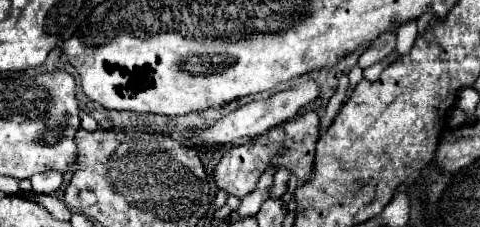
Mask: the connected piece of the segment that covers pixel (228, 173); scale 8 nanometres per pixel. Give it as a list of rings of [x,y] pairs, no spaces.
[[[307,110],[307,112],[291,118],[291,122],[287,122],[283,126],[273,126],[271,130],[267,130],[267,134],[261,134],[247,144],[229,148],[221,156],[221,160],[215,164],[215,172],[213,172],[215,186],[225,190],[227,194],[245,198],[247,194],[251,194],[255,190],[261,174],[267,168],[287,168],[287,170],[291,170],[291,174],[301,185],[307,180],[307,176],[311,176],[317,138],[319,138],[319,114],[313,110]]]

